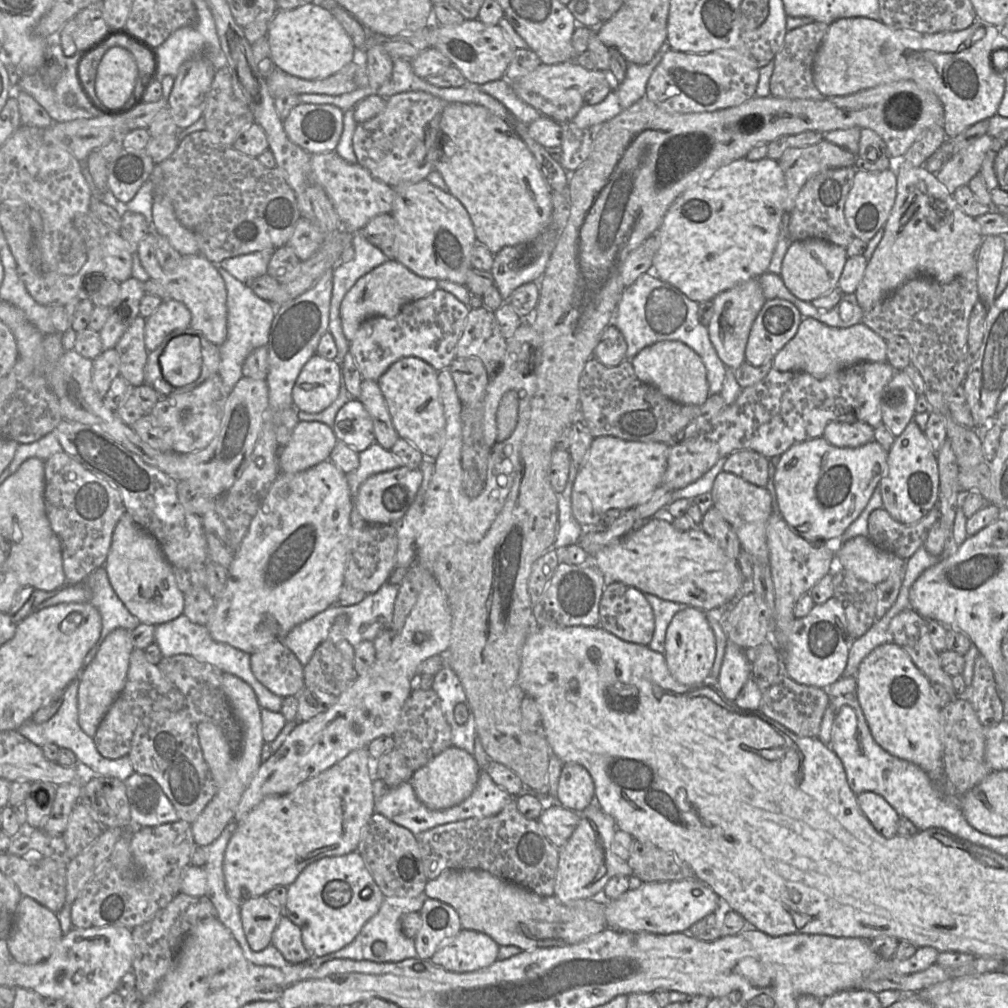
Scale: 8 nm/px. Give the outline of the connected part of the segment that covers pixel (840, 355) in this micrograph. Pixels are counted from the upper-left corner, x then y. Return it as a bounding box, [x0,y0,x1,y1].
[773,317,887,379]

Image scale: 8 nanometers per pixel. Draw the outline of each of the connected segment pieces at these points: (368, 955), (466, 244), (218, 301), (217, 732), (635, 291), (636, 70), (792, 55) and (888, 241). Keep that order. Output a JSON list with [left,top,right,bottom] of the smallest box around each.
[[308,892,428,966],[390,179,477,285],[137,231,227,346],[191,673,262,847],[610,272,742,405],[614,41,671,109],[770,22,828,100],[855,158,984,312]]

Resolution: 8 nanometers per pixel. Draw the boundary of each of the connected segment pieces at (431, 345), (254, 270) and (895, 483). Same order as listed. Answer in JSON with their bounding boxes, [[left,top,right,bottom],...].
[[349,288,470,381],[218,249,276,284],[879,419,939,524]]

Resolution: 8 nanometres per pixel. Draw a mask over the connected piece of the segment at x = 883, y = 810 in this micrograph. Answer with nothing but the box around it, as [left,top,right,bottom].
[857,792,900,838]

